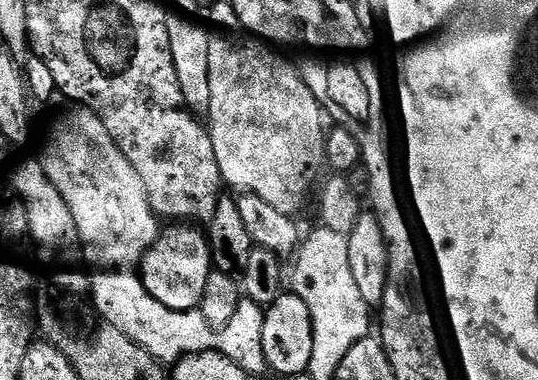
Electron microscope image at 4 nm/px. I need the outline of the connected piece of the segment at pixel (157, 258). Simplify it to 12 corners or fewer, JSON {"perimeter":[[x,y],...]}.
{"perimeter":[[192,225],[161,230],[138,268],[150,297],[194,311],[212,248]]}

